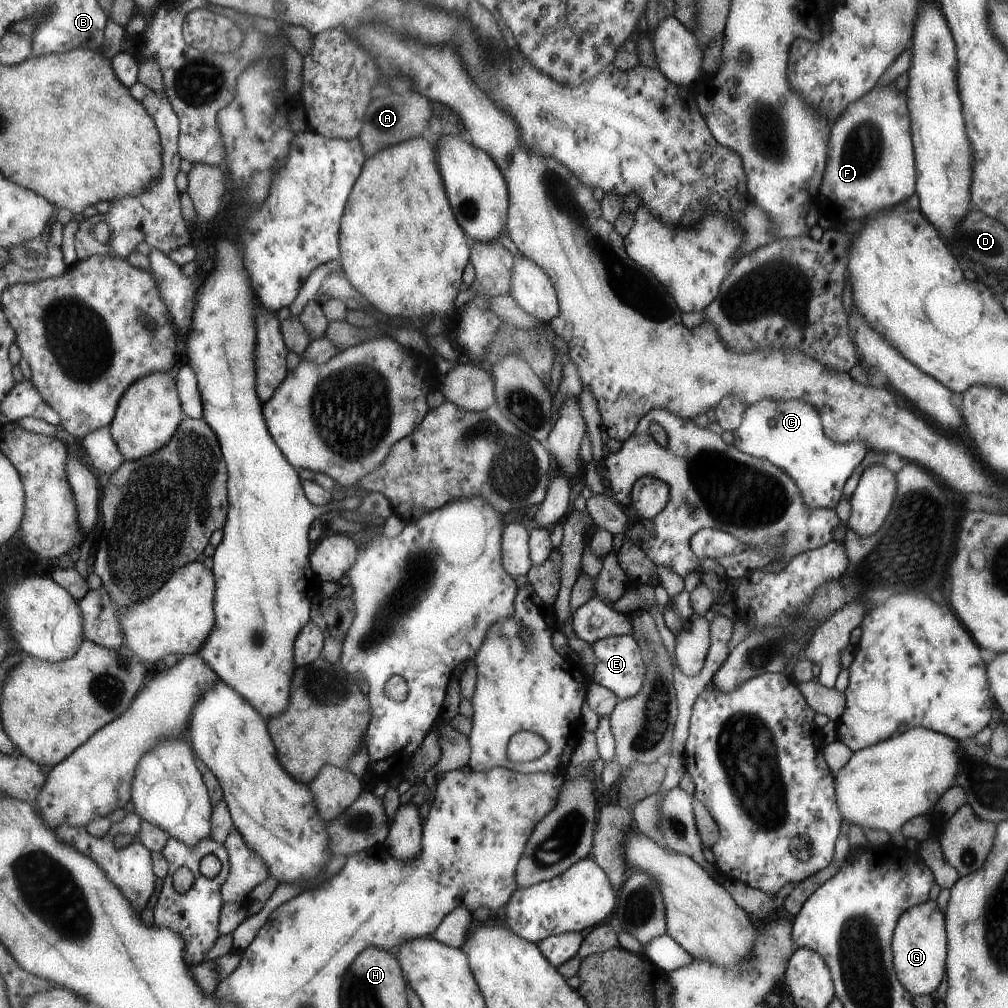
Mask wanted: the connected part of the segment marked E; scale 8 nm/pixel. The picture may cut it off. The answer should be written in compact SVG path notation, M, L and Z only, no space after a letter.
M611 635L591 644L595 656L593 674L590 681L611 689L617 698L633 696L641 687L644 675L642 654L631 635Z

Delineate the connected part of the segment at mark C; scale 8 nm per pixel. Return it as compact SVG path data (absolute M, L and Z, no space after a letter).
M764 398L748 406L742 414L740 426L732 432L733 445L742 453L755 454L783 468L787 476L799 484L804 505L811 508L833 509L841 496L841 486L867 448L863 441L839 444L823 432L819 414L809 404L787 399L787 402Z

